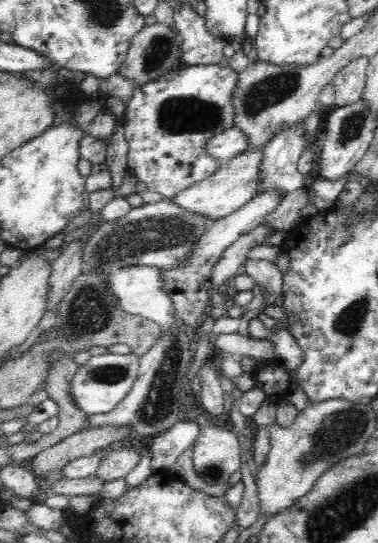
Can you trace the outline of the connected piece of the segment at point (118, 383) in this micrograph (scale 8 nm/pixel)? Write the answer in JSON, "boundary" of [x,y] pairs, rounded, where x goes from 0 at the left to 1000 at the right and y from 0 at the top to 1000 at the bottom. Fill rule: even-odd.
{"boundary":[[[286,650],[270,656],[243,656],[225,670],[209,674],[188,700],[188,735],[198,746],[230,762],[280,764],[310,744],[320,742],[336,722],[347,718],[370,678],[368,657],[357,650],[302,652]]]}

